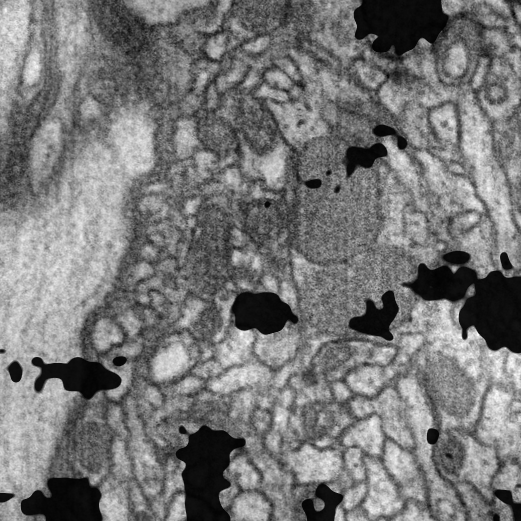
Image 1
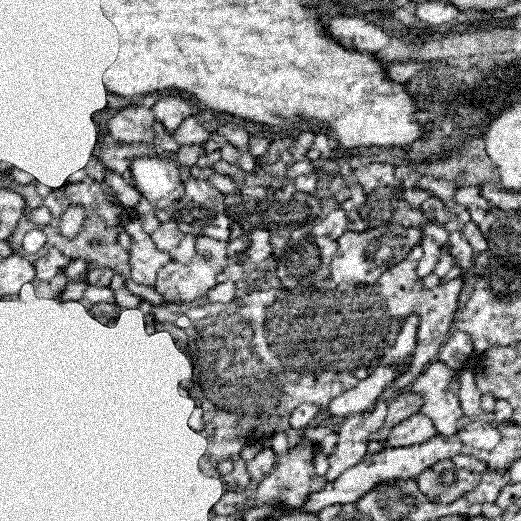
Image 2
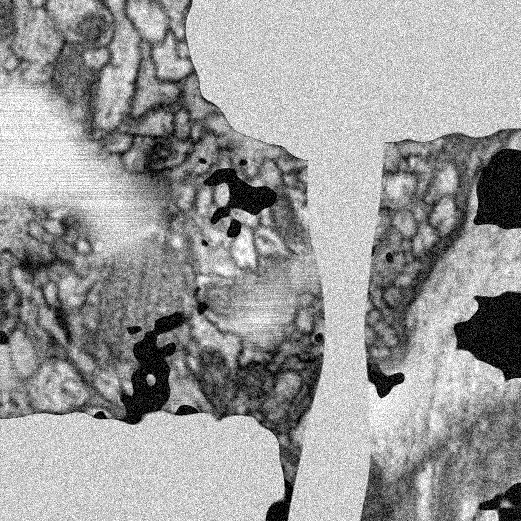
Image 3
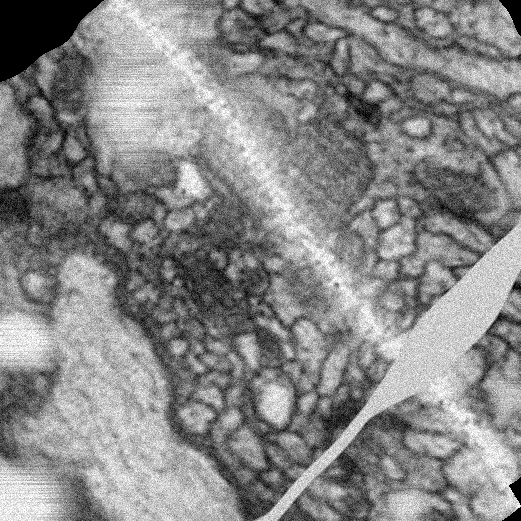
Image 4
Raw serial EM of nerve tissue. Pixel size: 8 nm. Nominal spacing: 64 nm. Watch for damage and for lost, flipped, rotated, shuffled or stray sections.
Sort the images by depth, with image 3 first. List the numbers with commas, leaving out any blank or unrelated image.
3, 2, 1, 4

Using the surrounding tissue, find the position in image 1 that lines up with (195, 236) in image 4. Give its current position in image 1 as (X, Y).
(237, 204)

